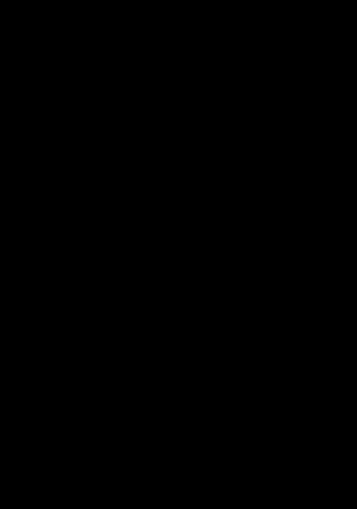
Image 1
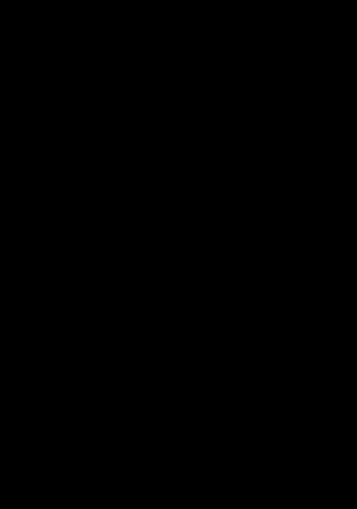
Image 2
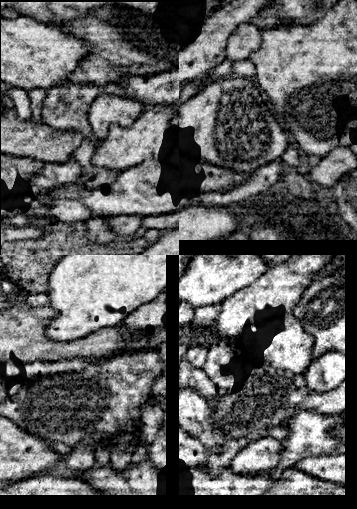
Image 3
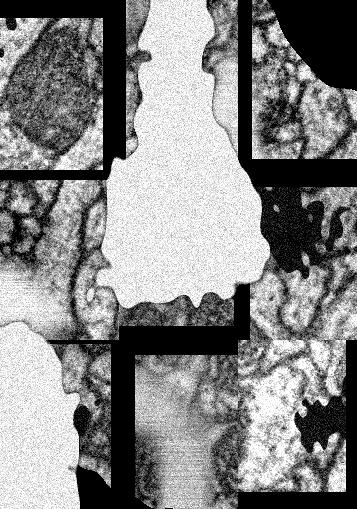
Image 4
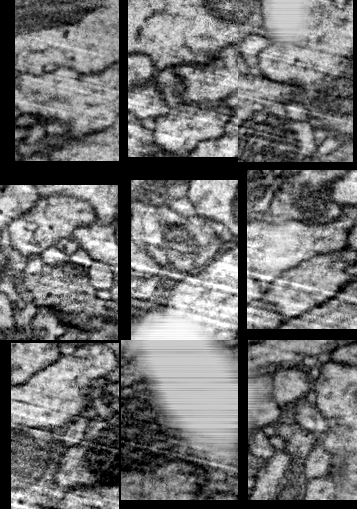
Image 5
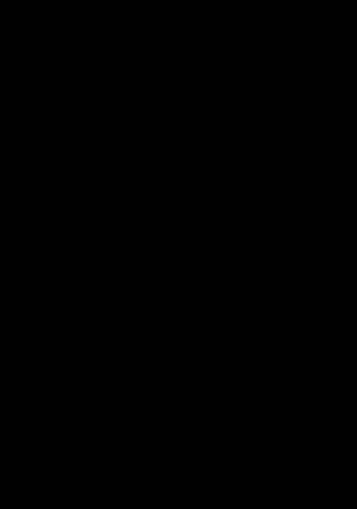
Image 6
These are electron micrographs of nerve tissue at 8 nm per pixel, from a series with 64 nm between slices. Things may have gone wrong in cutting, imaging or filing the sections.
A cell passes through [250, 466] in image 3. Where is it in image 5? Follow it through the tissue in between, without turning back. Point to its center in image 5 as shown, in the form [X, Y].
[320, 491]

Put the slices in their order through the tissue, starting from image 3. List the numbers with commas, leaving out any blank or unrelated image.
3, 4, 5

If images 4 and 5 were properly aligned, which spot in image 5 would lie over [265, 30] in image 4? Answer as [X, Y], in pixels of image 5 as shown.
[0, 320]

